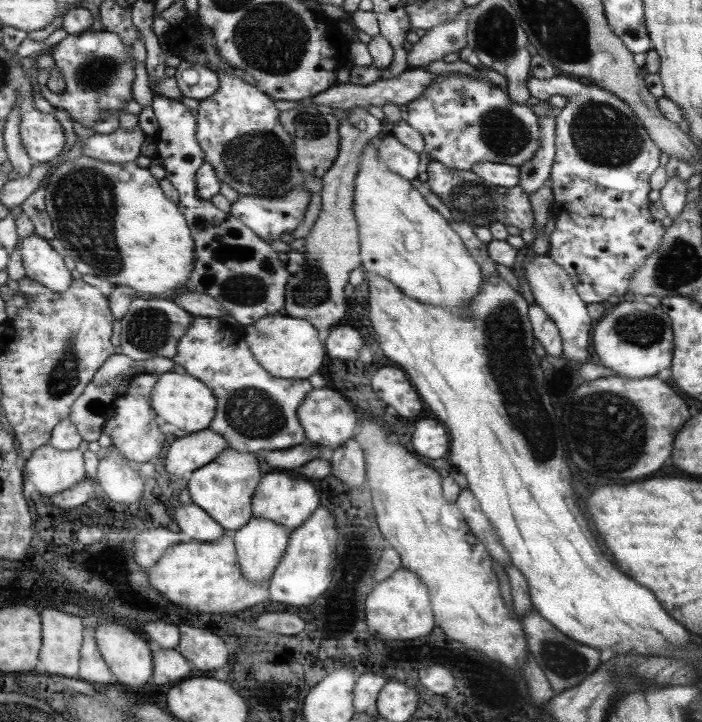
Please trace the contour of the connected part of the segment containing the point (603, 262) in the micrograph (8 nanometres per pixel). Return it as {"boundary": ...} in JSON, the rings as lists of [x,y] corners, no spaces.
{"boundary":[[[561,73],[547,79],[530,76],[526,80],[526,86],[531,96],[540,99],[540,101],[548,101],[554,94],[559,94],[560,97],[566,98],[567,101],[566,106],[558,110],[556,114],[555,160],[549,176],[552,180],[551,188],[554,195],[552,210],[555,212],[556,229],[550,234],[550,247],[546,255],[569,273],[577,291],[581,295],[581,299],[586,304],[602,303],[612,294],[622,298],[628,292],[630,282],[633,282],[634,271],[638,271],[638,267],[642,267],[642,263],[646,263],[646,259],[650,258],[650,255],[658,250],[658,247],[662,246],[662,242],[664,242],[664,230],[667,230],[667,228],[660,224],[659,219],[652,218],[652,214],[650,214],[650,200],[648,200],[648,192],[650,192],[648,180],[654,174],[654,170],[660,166],[660,150],[658,150],[658,146],[652,139],[652,136],[650,136],[650,133],[644,130],[644,124],[640,124],[636,120],[636,114],[616,93],[610,93],[609,90],[602,89],[598,85],[585,85],[577,77]]]}

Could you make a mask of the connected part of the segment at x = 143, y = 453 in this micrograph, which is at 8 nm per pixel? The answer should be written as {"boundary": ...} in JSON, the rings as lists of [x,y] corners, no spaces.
{"boundary":[[[140,374],[132,379],[125,395],[118,397],[114,401],[113,409],[114,415],[103,428],[103,433],[110,436],[113,446],[123,454],[127,460],[134,460],[134,462],[152,461],[164,446],[164,434],[160,432],[158,424],[154,422],[157,411],[153,408],[152,392],[156,386],[159,376],[156,374]]]}

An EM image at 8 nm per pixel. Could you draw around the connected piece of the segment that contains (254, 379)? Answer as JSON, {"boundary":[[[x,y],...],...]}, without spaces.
{"boundary":[[[192,315],[190,328],[178,340],[176,356],[172,358],[176,365],[203,381],[216,394],[217,410],[209,428],[221,434],[228,446],[238,452],[282,450],[310,443],[298,419],[298,406],[313,390],[310,381],[271,376],[244,340],[222,340],[226,330],[218,317]]]}

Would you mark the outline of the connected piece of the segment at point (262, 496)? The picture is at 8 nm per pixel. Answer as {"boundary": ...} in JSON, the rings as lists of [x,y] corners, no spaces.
{"boundary":[[[271,471],[266,473],[257,494],[253,498],[253,518],[266,518],[277,521],[291,533],[301,527],[318,508],[318,492],[304,478],[292,478],[286,471]]]}

